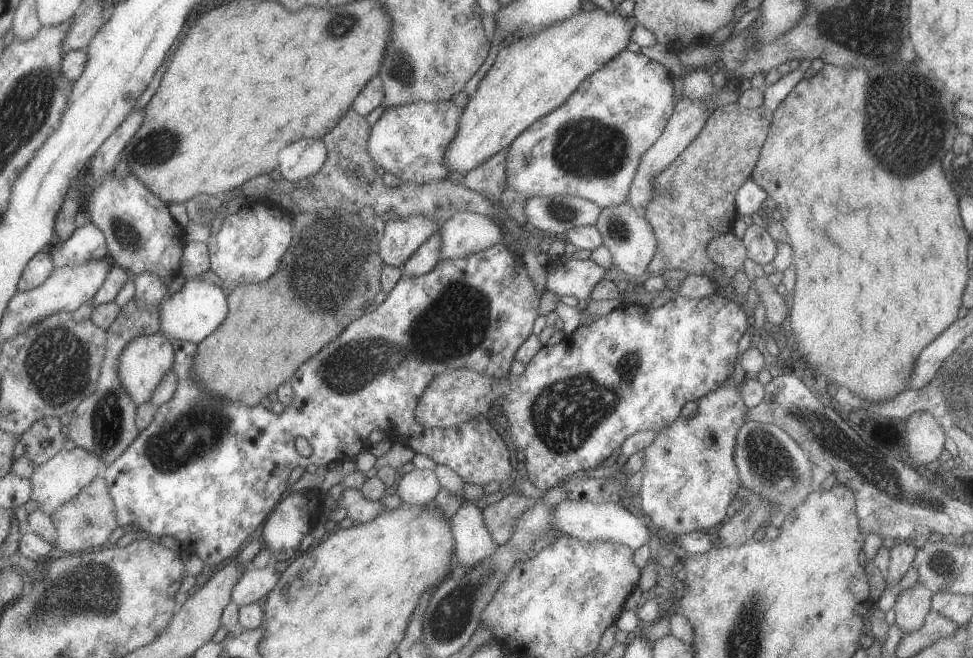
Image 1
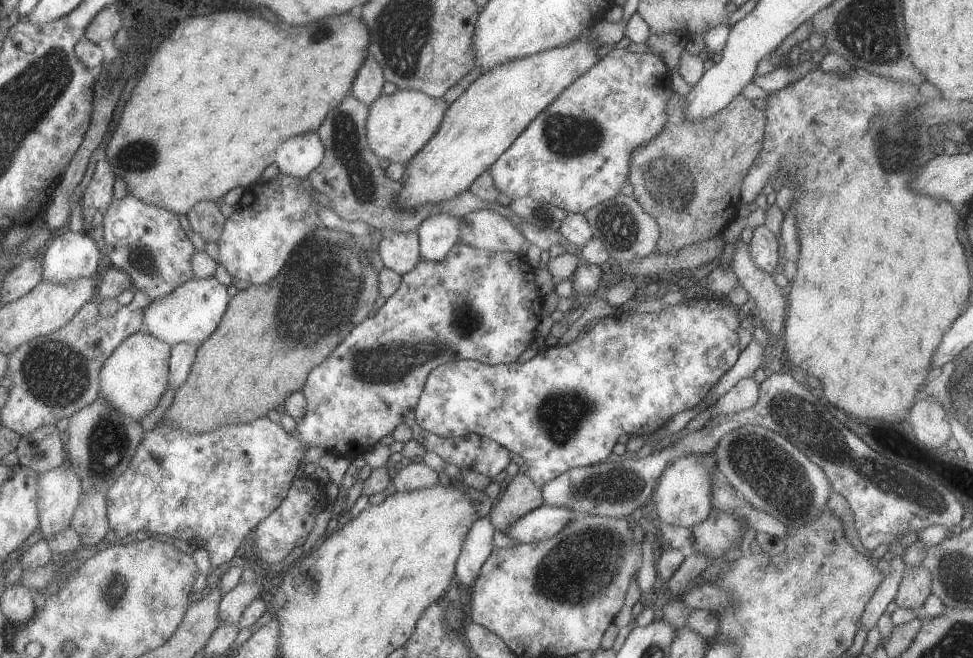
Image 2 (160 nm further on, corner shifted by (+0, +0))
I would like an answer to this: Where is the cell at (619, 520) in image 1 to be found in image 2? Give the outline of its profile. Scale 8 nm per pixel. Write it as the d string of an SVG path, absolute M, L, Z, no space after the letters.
M543 504L515 520L505 534L519 543L543 541L561 531L567 522L580 516L582 514L574 513L564 507Z

